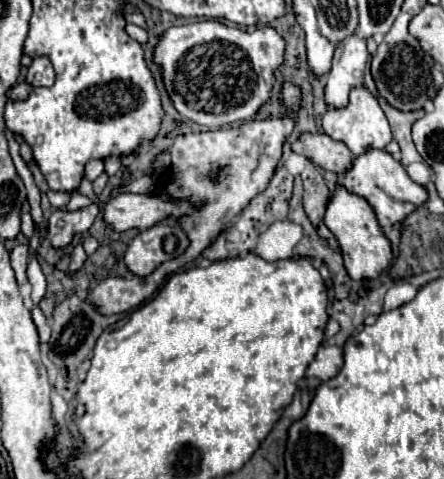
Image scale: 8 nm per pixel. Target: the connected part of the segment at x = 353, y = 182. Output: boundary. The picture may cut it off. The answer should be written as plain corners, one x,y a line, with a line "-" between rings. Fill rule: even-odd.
369,149
359,157
353,157
351,167
337,179
337,185
345,187
349,193
355,193
373,207
379,225
395,225
409,213
413,213
419,205
427,201
427,191
425,187
413,183
409,175
405,173
405,167
395,161
385,149

